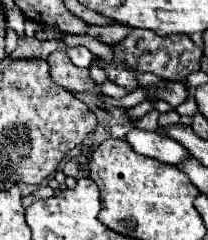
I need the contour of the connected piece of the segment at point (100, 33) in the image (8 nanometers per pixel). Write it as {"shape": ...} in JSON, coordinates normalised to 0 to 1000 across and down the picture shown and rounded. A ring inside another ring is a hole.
{"shape":[[[538,96],[538,104],[510,104],[510,113],[452,104],[452,113],[423,129],[423,146],[462,154],[462,163],[490,171],[490,179],[558,188],[558,179],[596,171],[625,129],[635,129],[635,121],[615,121],[615,104],[558,104],[558,96]]]}

